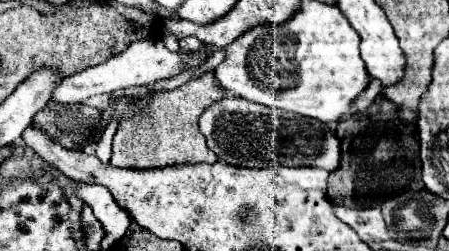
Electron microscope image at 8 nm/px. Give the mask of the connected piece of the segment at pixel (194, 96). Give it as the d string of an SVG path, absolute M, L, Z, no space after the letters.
M206 72L204 76L190 80L176 90L154 92L144 112L136 114L128 122L122 122L118 128L112 144L110 164L130 170L154 170L182 164L214 164L216 154L208 150L206 140L198 128L198 118L210 104L218 102L220 98L224 98L224 90L214 84L212 72Z

